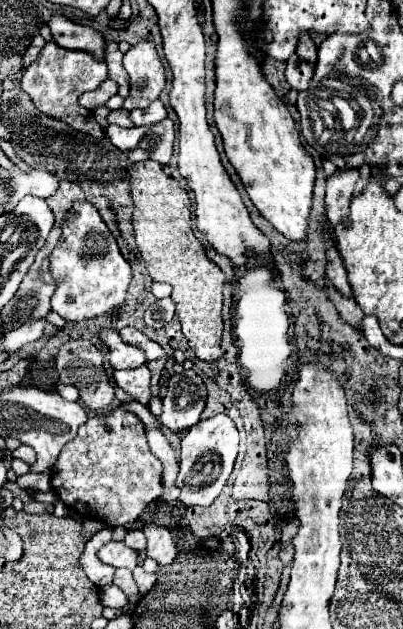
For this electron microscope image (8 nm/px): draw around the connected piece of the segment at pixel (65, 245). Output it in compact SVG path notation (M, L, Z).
M89 201L77 203L69 211L63 239L51 257L51 273L57 281L57 289L53 293L53 311L69 323L109 313L125 303L127 287L131 283L131 265L123 259L115 237Z

